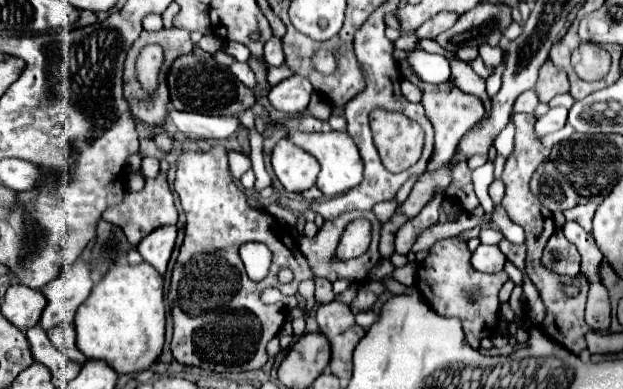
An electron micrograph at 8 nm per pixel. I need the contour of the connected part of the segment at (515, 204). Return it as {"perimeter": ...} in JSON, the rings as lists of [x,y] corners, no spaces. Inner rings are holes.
{"perimeter":[[[516,113],[514,115],[514,123],[516,123],[516,137],[514,137],[514,151],[506,161],[504,173],[502,173],[502,181],[506,185],[506,195],[502,199],[502,207],[506,209],[508,217],[518,223],[524,231],[526,231],[526,273],[532,279],[532,283],[536,285],[540,297],[542,297],[542,279],[550,279],[550,275],[546,277],[546,269],[540,265],[540,257],[542,257],[542,249],[544,243],[548,241],[556,229],[556,225],[552,213],[548,209],[544,209],[538,201],[538,197],[534,197],[528,189],[530,177],[536,171],[536,167],[548,157],[548,149],[536,139],[534,133],[534,123],[536,117],[534,115],[524,115],[524,113]]]}

